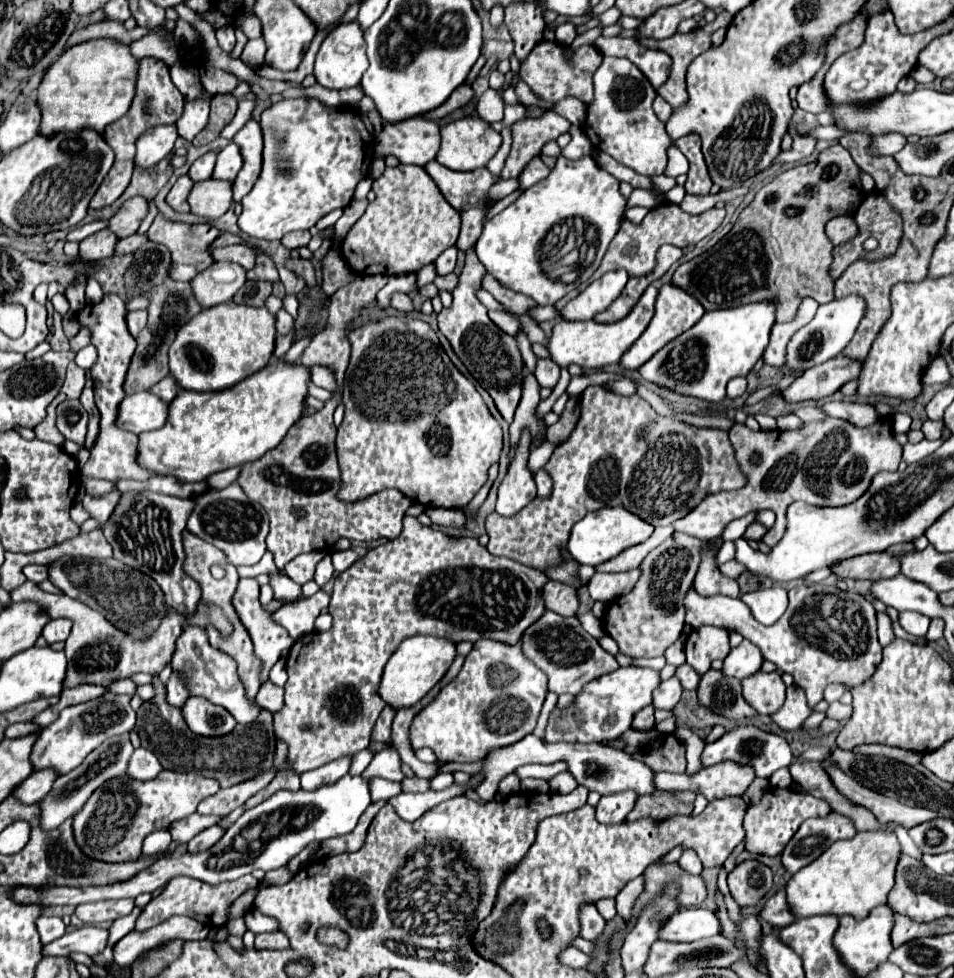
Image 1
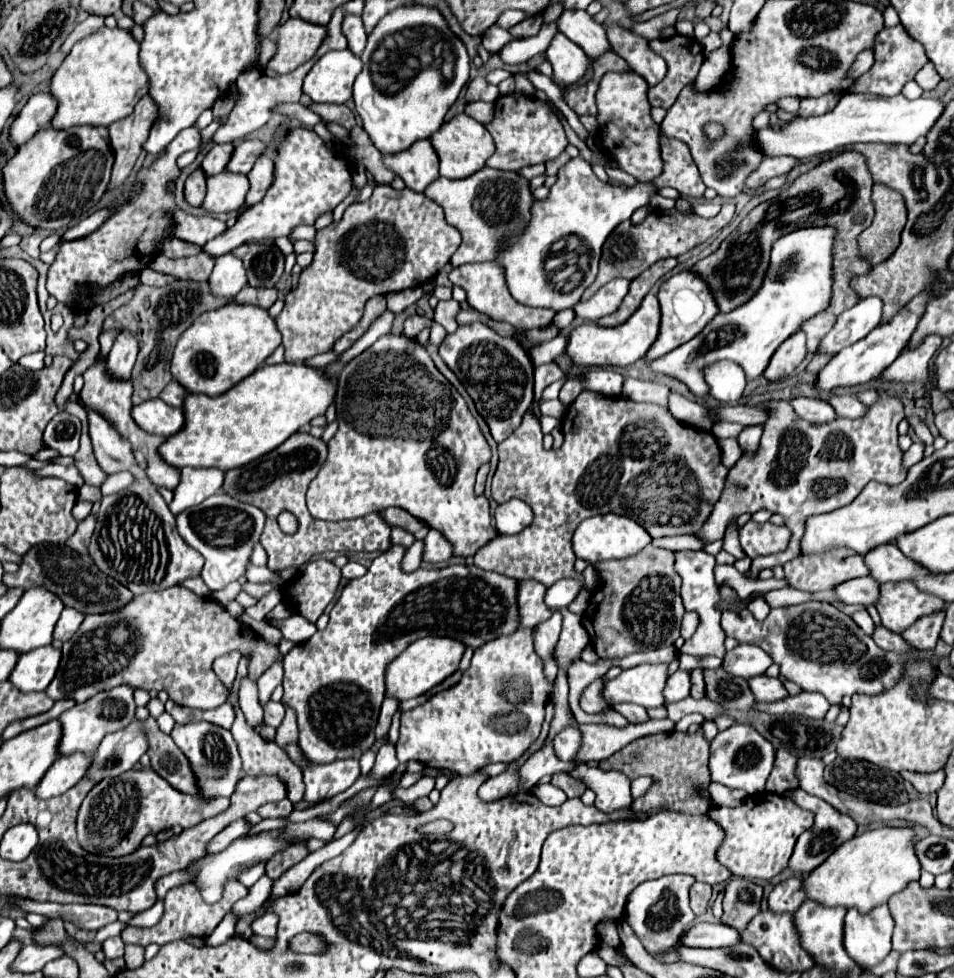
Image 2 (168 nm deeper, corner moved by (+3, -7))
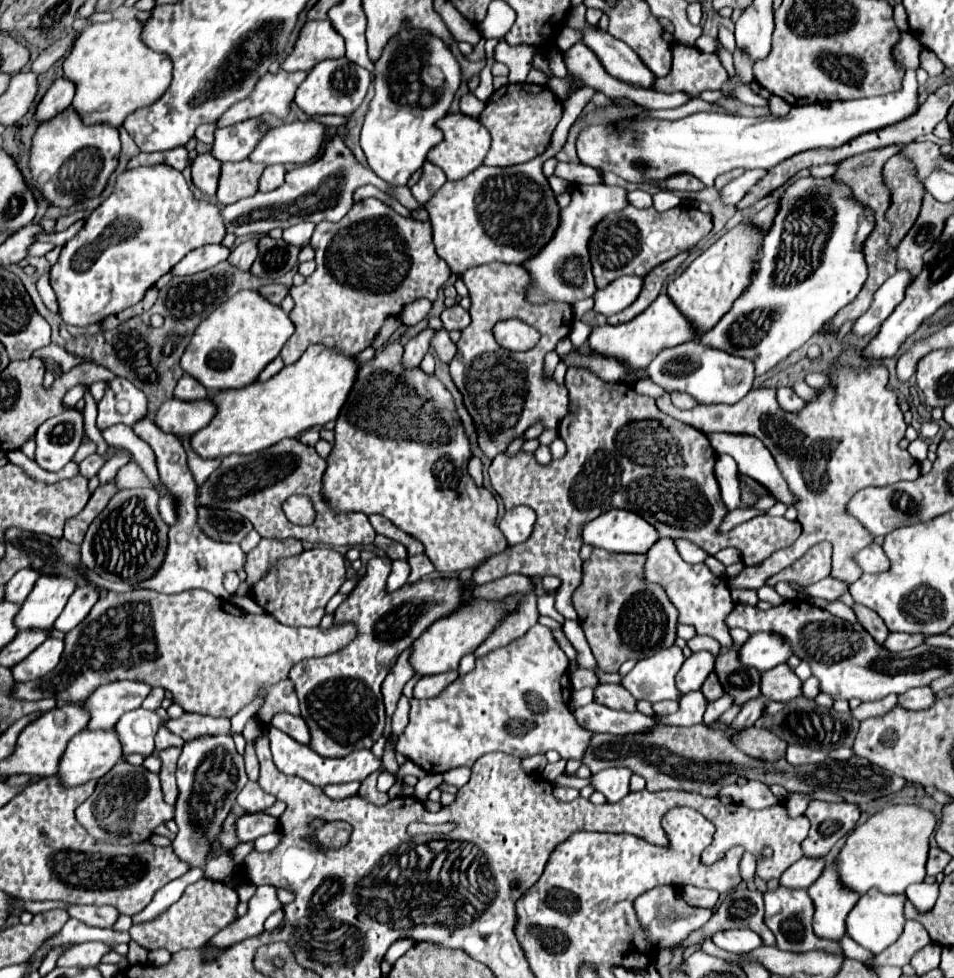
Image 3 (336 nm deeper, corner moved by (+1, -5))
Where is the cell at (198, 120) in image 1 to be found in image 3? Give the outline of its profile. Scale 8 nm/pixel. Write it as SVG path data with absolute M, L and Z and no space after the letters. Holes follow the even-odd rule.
M165 165L123 171L117 177L113 193L85 219L81 231L63 247L57 265L51 267L51 287L59 301L59 313L67 325L75 327L101 323L105 317L139 303L145 293L189 251L221 243L223 237L225 227L221 227L219 207L195 199L179 171Z

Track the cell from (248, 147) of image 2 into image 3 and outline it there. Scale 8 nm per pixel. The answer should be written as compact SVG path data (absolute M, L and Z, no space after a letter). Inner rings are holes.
M317 121L285 123L269 131L269 135L265 135L265 139L257 145L257 151L253 151L249 159L265 165L307 163L317 157L325 141L325 133L327 127Z

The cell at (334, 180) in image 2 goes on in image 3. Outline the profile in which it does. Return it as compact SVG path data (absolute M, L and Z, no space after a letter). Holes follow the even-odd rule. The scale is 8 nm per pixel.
M213 245L213 247L201 247L201 249L193 249L189 255L185 255L173 269L171 275L175 277L185 277L185 275L193 275L205 269L211 269L213 265L225 261L229 257L229 249L223 245Z

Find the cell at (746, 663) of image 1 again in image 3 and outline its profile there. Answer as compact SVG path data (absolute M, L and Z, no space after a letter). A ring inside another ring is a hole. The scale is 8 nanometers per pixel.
M755 633L741 647L739 657L741 663L749 667L757 667L759 671L767 671L785 663L793 655L793 649L785 641L783 635L777 633Z

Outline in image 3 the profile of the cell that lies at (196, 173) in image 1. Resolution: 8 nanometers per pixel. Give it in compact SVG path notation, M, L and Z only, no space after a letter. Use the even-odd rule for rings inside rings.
M255 117L255 119L247 119L241 123L223 127L215 131L215 143L211 153L223 163L243 161L253 153L253 149L257 147L257 143L265 137L269 129L271 127L263 117Z

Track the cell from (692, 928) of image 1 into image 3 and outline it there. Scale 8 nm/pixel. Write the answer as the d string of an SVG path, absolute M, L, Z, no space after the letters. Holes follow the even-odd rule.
M749 929L719 931L717 935L713 935L713 943L729 953L751 953L753 949L763 945L761 937Z

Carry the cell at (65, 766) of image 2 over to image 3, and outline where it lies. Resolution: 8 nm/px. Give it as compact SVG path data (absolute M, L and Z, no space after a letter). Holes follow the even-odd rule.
M115 729L107 731L81 731L77 733L59 763L59 777L67 787L101 779L115 763L121 761L121 741Z

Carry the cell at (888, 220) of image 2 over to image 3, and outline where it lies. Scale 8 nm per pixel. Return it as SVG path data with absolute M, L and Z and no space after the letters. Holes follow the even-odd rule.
M893 155L885 163L883 179L889 191L893 193L893 203L887 215L893 223L893 235L889 237L889 241L897 247L901 239L909 233L921 211L925 187L919 181L917 171L913 171L913 163L905 159L905 155Z

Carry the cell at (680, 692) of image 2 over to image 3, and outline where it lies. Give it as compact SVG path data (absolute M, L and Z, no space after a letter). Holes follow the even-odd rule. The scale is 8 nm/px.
M699 651L693 653L681 667L681 671L677 673L677 687L679 691L685 695L689 691L697 691L703 681L707 679L707 675L713 671L715 667L715 657L709 651Z

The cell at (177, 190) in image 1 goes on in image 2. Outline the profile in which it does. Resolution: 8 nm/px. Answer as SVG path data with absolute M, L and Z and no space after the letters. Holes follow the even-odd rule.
M201 169L193 171L187 177L185 187L183 187L183 193L185 193L185 201L191 207L199 207L203 203L203 197L205 197L205 177L203 177L203 171Z

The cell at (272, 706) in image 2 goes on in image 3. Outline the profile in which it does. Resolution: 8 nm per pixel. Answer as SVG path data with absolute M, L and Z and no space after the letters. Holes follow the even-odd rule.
M281 713L273 717L273 727L287 733L291 739L295 739L301 745L309 745L311 743L311 733L309 727L305 723L305 719L301 715L291 715L291 713Z

